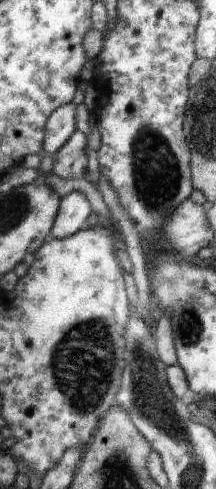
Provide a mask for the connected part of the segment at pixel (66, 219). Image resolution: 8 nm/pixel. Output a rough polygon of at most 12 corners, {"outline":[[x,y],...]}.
{"outline":[[84,194],[60,200],[53,238],[67,238],[84,228],[92,214]]}

